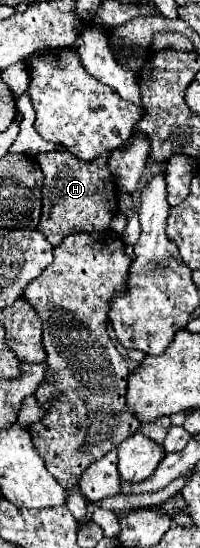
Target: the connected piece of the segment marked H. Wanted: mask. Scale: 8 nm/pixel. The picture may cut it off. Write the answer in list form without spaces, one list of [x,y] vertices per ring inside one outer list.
[[[66,149],[56,153],[40,153],[38,165],[44,173],[42,185],[42,215],[38,223],[38,231],[48,239],[52,247],[58,247],[64,237],[72,233],[94,233],[108,229],[112,217],[118,213],[118,199],[116,199],[116,181],[112,173],[106,169],[106,157],[96,159],[92,163],[84,163],[76,159]]]

